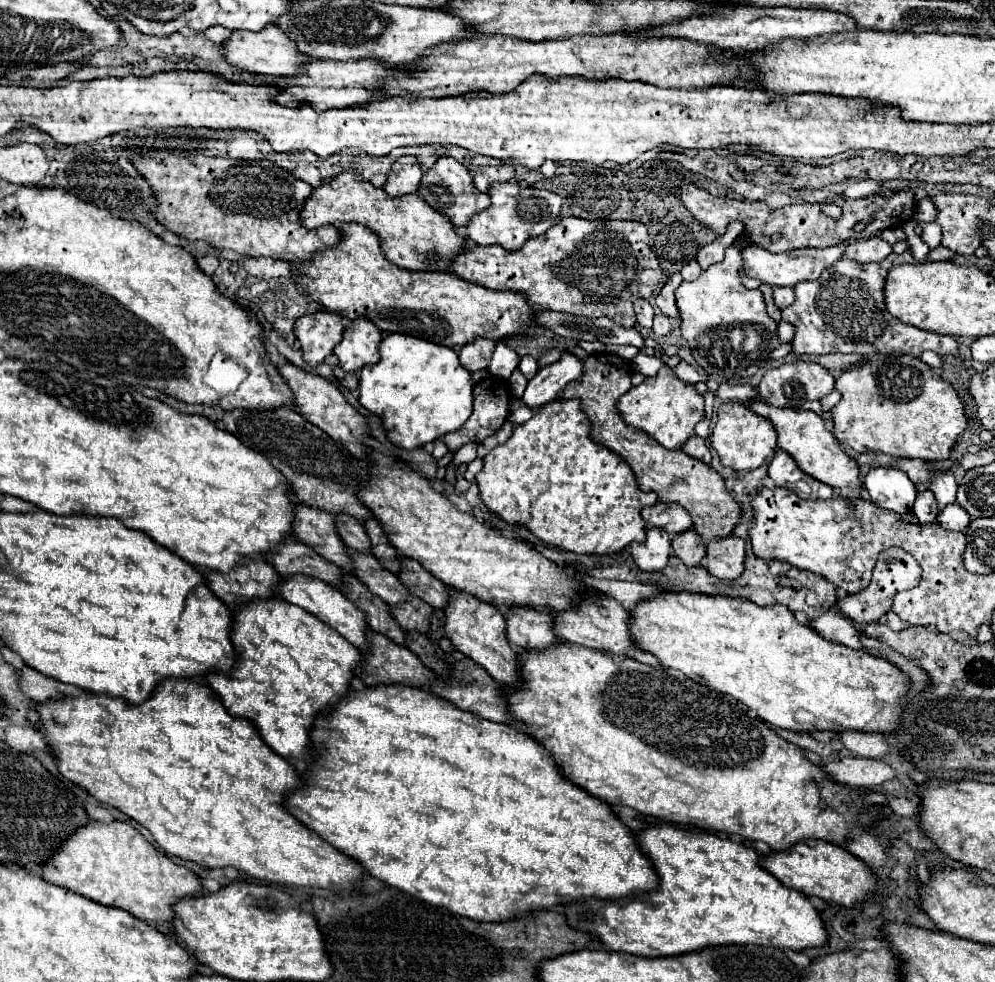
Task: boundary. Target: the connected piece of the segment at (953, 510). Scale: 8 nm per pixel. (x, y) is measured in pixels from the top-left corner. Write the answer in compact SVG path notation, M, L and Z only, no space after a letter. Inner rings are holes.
M948 504L940 514L938 514L938 524L944 526L946 530L966 530L970 524L970 514L962 510L958 504Z

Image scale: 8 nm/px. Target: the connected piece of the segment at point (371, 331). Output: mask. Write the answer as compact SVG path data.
M356 318L336 344L334 354L340 360L340 368L346 372L358 372L368 364L378 362L378 344L382 340L380 330L366 318Z

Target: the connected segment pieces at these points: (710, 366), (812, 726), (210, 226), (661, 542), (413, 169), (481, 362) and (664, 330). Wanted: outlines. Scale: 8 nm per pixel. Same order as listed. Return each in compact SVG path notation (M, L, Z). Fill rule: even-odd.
M730 246L720 264L712 264L696 280L684 280L676 288L680 332L688 342L696 364L718 384L732 378L754 376L770 360L770 350L780 344L776 324L766 314L762 292L748 290L744 284L740 284L740 260L740 250Z
M662 590L654 598L646 598L634 606L630 612L630 638L640 650L652 654L664 668L680 670L686 678L740 700L748 708L756 710L764 722L780 728L794 732L890 732L900 726L908 678L884 658L824 640L810 626L800 624L782 604L756 606L742 598L706 596L690 590Z
M134 154L132 166L150 184L150 190L158 202L154 218L170 232L188 238L204 240L218 250L234 250L242 256L268 256L274 260L302 262L314 252L336 246L340 232L332 226L320 226L308 230L300 224L300 210L312 192L312 186L292 178L286 170L274 166L264 158L256 160L232 160L232 158L206 158L206 156L178 156L168 154L164 158Z
M648 528L648 538L644 544L630 544L632 550L632 558L636 560L638 568L646 570L646 572L656 572L662 570L668 564L670 558L670 534L666 534L664 530L654 530Z
M400 156L392 164L392 170L390 170L382 190L388 192L390 196L412 194L418 190L420 178L422 178L422 170L420 170L418 160L414 156Z
M476 338L474 342L462 346L460 350L460 364L468 370L468 372L476 372L476 370L484 370L490 364L492 352L494 352L496 342L488 340L488 338Z
M658 314L656 318L654 318L654 326L652 326L652 330L658 334L658 336L666 336L668 332L670 332L670 318L668 316L664 316L664 314Z

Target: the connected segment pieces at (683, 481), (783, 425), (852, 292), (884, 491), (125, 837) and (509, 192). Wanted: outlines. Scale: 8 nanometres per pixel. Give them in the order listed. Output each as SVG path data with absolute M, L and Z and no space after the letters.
M590 354L582 360L582 376L570 384L564 386L562 394L558 398L570 400L580 398L580 408L586 412L592 430L590 438L596 444L606 446L614 454L626 460L626 464L632 468L638 488L640 490L652 490L658 494L658 500L664 504L680 504L692 518L694 532L698 532L704 542L720 540L732 534L734 526L740 522L740 506L732 498L732 494L726 490L722 476L706 466L704 462L698 462L696 458L690 458L688 454L682 454L682 450L666 450L660 446L654 438L644 434L642 430L636 430L628 426L618 408L616 402L626 390L630 390L630 376L632 376L632 364L616 354Z
M750 402L748 404L756 414L764 416L766 420L770 420L778 432L778 446L788 452L798 468L806 474L810 474L812 478L832 486L832 488L838 488L838 492L850 502L854 504L856 500L860 500L860 488L862 488L862 482L860 482L860 470L858 470L858 464L856 460L846 452L842 450L842 446L838 444L838 440L834 438L834 434L826 428L826 422L810 412L810 410L792 410L792 408L774 408L770 404L762 404L762 402Z
M910 252L890 254L884 262L860 264L848 258L840 258L834 266L828 266L818 280L798 282L792 290L796 300L792 306L782 310L782 320L794 326L792 354L830 354L830 352L858 352L864 358L872 358L880 352L904 352L918 356L924 350L932 350L938 356L956 354L958 342L952 336L940 336L900 322L890 316L884 304L882 280L886 270L894 264L912 264Z
M870 468L864 486L874 504L896 514L910 512L918 494L914 484L898 468Z
M92 820L86 826L80 826L74 834L70 834L66 838L66 842L62 842L62 846L54 852L54 858L48 858L42 864L40 876L52 884L58 884L58 886L64 886L72 892L78 892L78 894L82 894L98 904L122 908L144 922L156 922L156 920L170 922L172 920L172 904L176 900L202 894L200 880L194 872L190 872L184 866L174 864L164 852L152 848L152 844L146 842L146 838L126 822L104 824L104 822Z
M516 182L494 183L488 188L488 196L492 204L476 212L466 230L468 238L480 246L498 244L506 250L520 250L528 238L544 234L550 226L560 220L560 204L562 198L548 190L538 190L534 186L520 186Z

